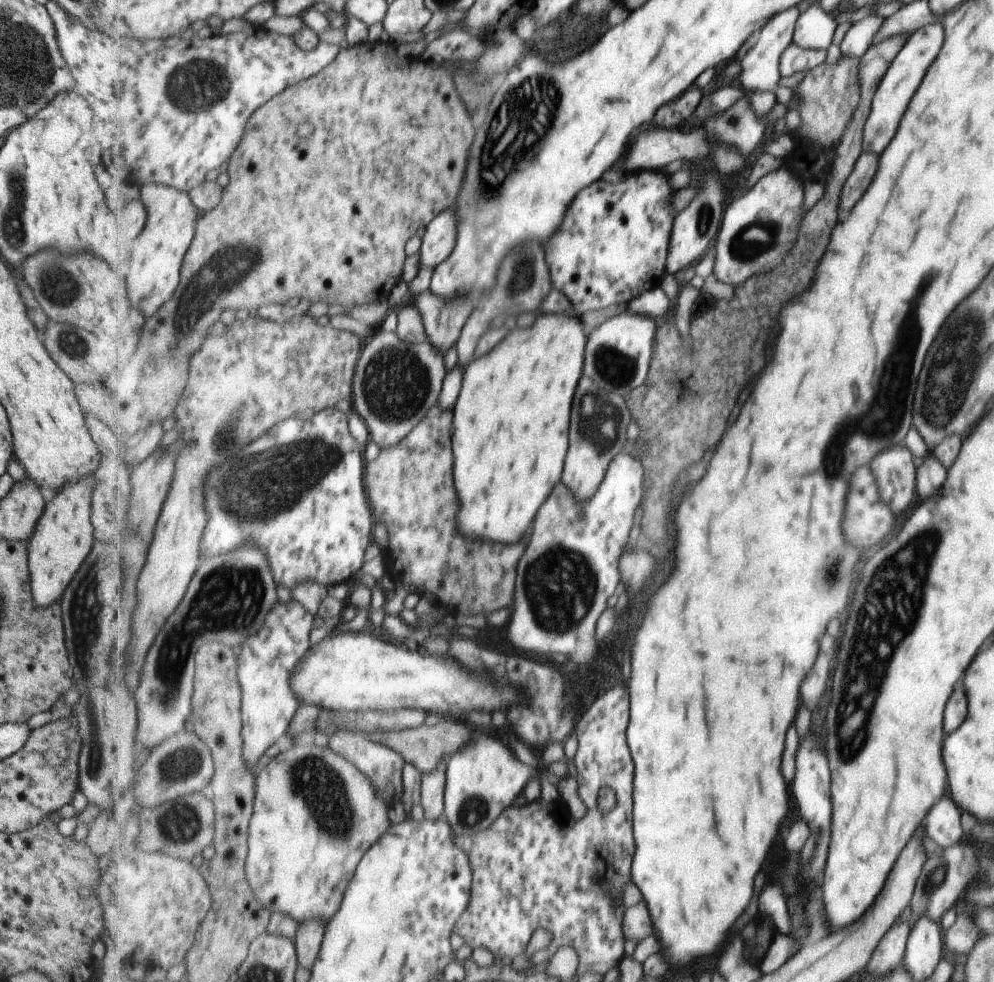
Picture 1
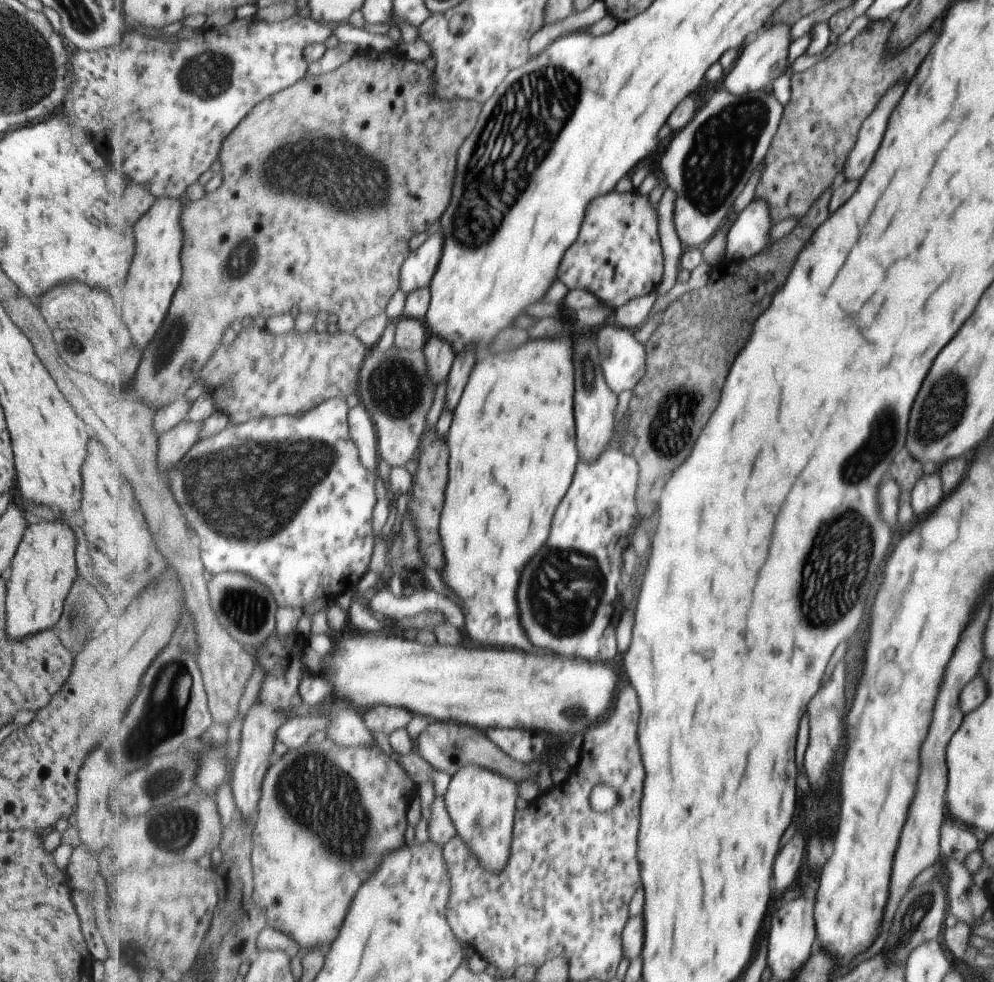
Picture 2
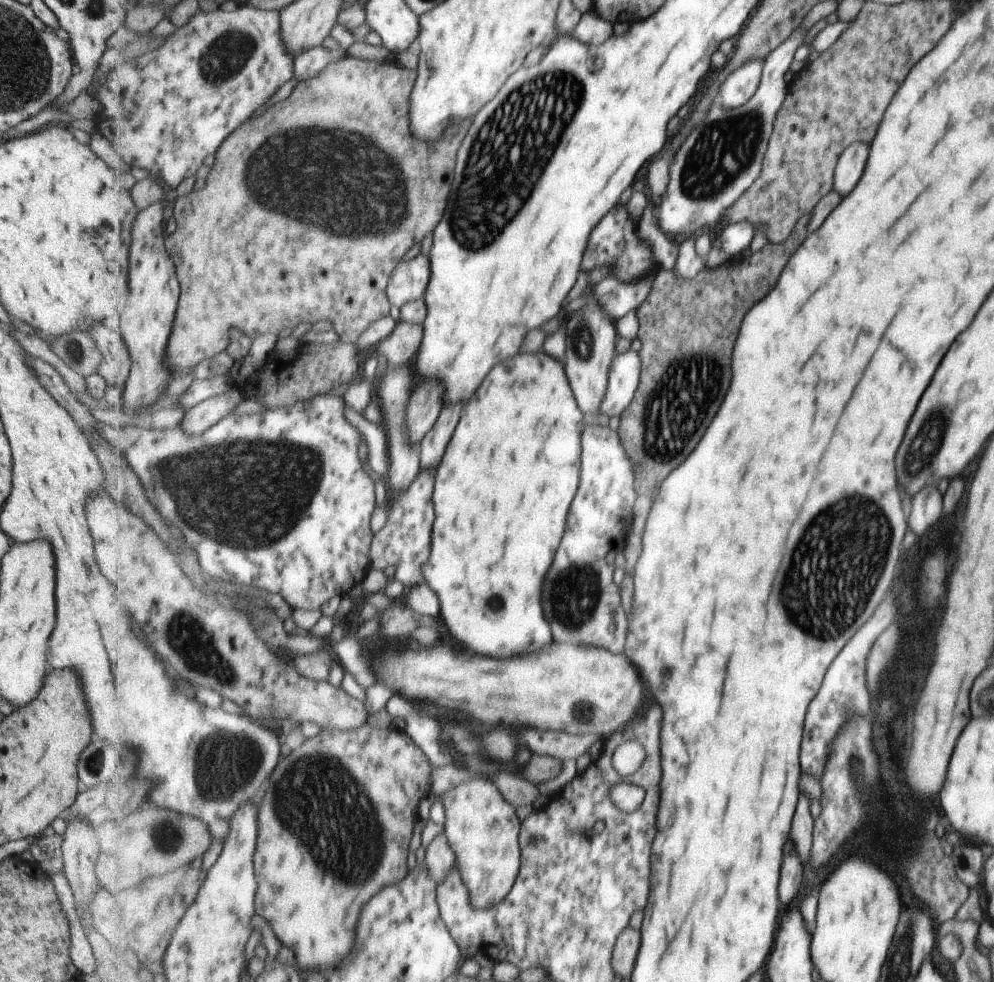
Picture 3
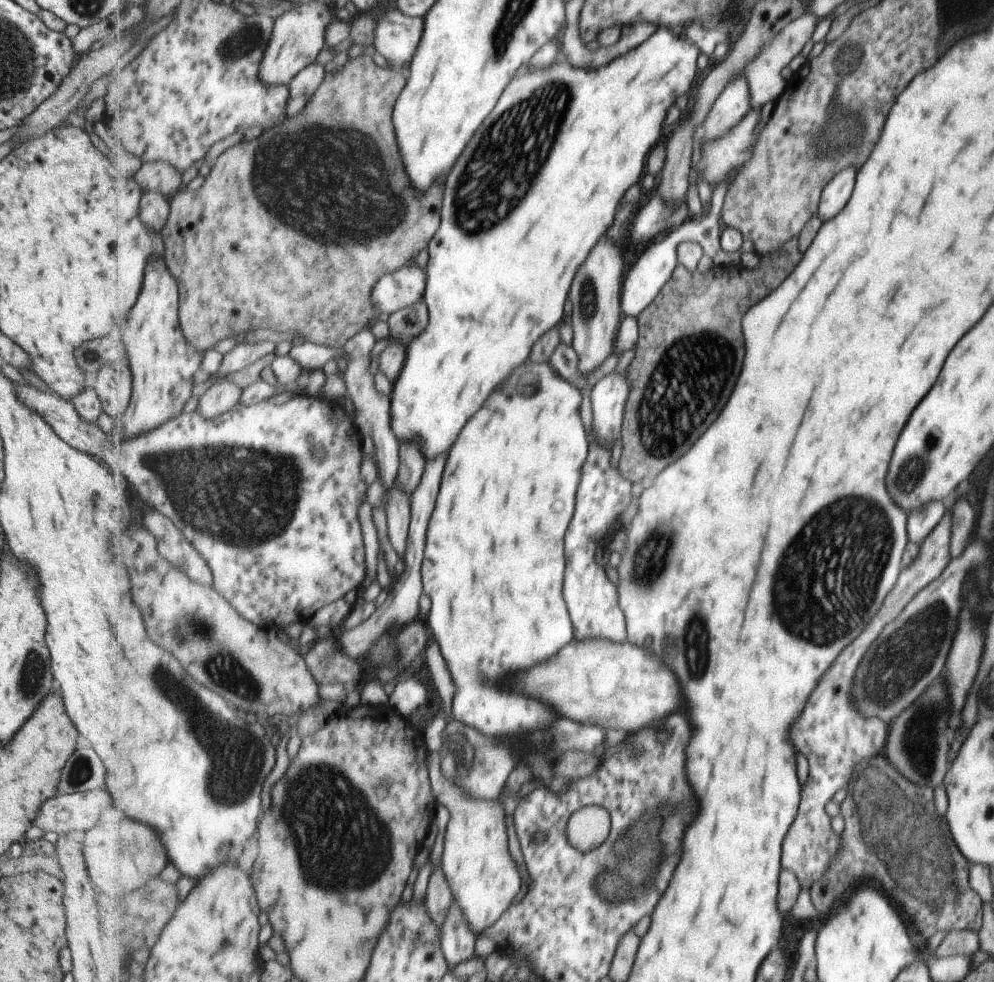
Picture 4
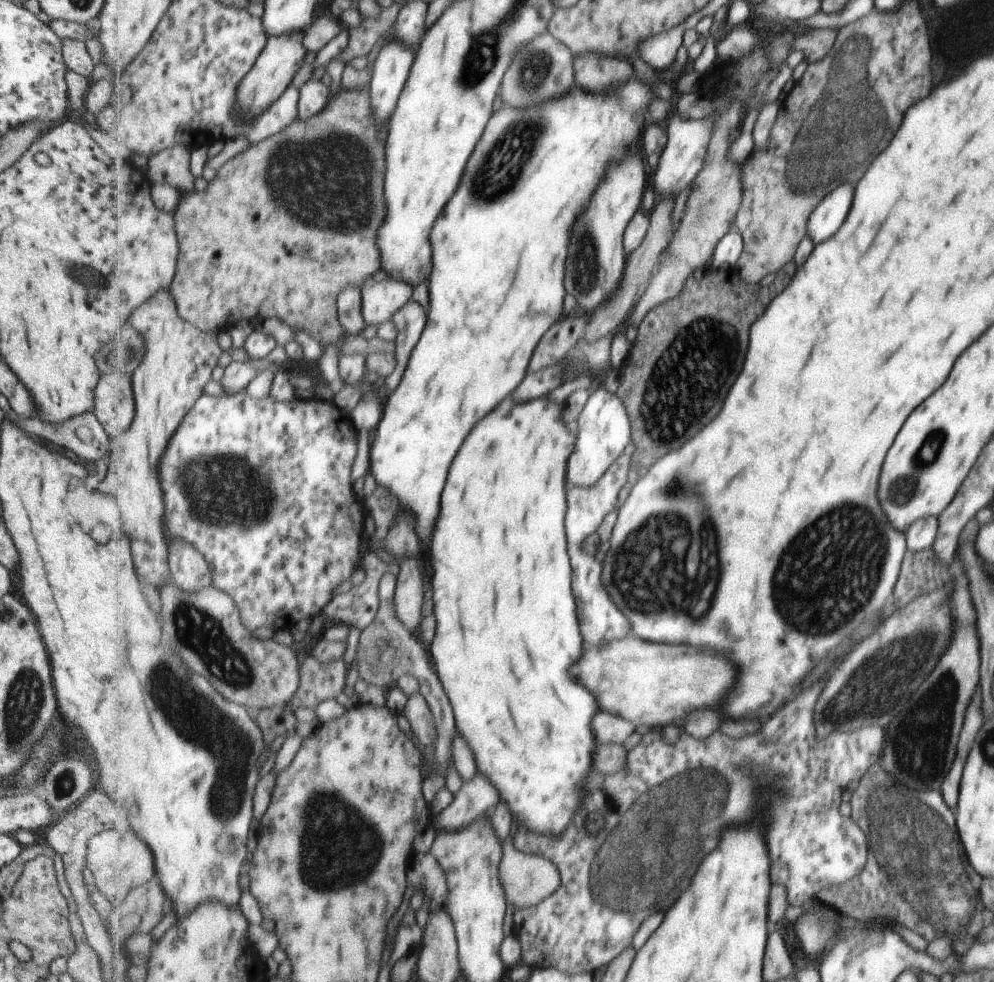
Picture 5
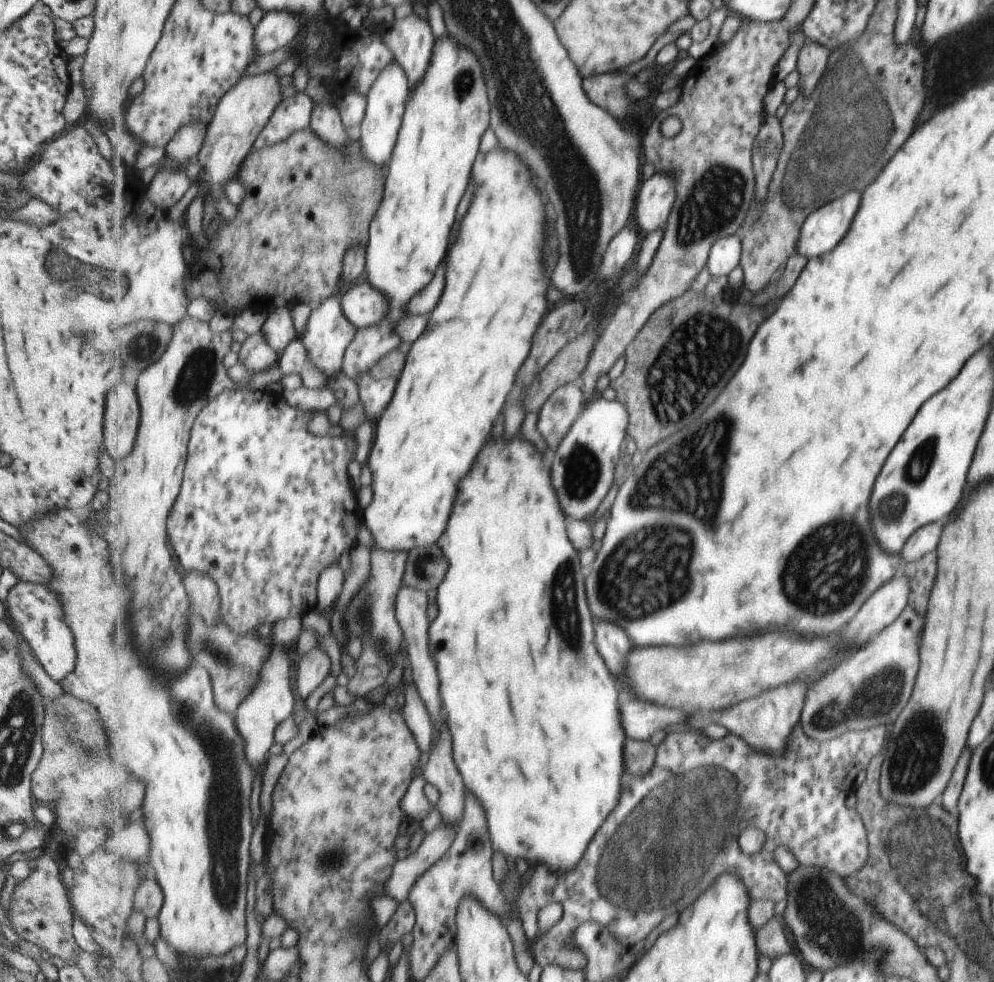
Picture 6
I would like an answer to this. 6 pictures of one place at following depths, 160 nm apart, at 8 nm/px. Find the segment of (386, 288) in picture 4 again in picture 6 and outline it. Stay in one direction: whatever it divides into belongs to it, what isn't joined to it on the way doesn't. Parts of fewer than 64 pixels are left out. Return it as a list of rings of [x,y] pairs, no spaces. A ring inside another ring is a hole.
[[[369,281],[353,286],[342,295],[345,317],[357,328],[375,326],[387,316],[389,300],[383,292],[375,290]]]

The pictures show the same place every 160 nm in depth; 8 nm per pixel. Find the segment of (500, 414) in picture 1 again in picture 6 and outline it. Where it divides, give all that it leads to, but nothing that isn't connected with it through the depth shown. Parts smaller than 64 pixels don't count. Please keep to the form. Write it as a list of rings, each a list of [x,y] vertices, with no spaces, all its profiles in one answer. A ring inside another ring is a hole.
[[[521,432],[513,438],[495,438],[489,442],[489,446],[485,446],[485,454],[481,454],[477,470],[473,470],[473,474],[461,482],[457,510],[453,510],[449,530],[445,530],[439,542],[451,566],[443,584],[439,586],[439,616],[431,624],[431,650],[435,652],[441,670],[441,698],[445,698],[445,710],[453,732],[455,760],[467,788],[475,792],[487,810],[495,850],[501,850],[513,860],[529,858],[533,862],[537,856],[537,862],[545,862],[555,870],[571,870],[583,858],[589,842],[601,828],[603,820],[615,810],[624,793],[625,774],[628,773],[625,749],[628,748],[629,736],[621,711],[623,692],[597,646],[596,622],[586,592],[587,569],[581,567],[579,554],[568,538],[568,520],[561,510],[557,490],[553,490],[550,469],[552,454],[537,445],[529,442]]]

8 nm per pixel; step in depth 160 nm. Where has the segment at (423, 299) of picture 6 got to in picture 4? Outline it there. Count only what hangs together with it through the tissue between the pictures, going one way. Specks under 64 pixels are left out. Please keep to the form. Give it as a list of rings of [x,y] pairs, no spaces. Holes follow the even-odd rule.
[[[421,300],[394,312],[389,317],[392,336],[397,342],[408,346],[410,340],[418,337],[430,323],[428,304]]]

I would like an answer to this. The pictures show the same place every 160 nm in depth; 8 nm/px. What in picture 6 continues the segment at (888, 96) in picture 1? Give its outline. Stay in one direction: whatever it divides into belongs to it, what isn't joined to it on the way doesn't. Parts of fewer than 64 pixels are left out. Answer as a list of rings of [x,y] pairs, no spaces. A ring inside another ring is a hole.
[[[846,191],[841,198],[835,198],[829,205],[809,214],[801,235],[797,238],[796,253],[805,260],[817,258],[829,252],[845,234],[859,202],[859,191]]]

